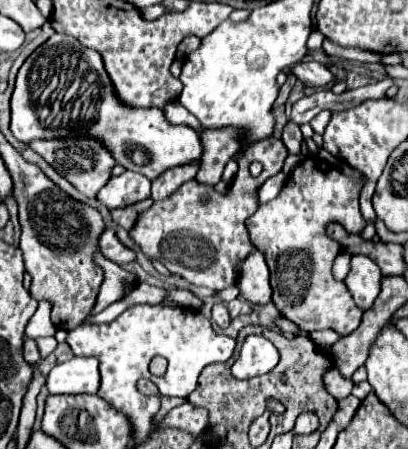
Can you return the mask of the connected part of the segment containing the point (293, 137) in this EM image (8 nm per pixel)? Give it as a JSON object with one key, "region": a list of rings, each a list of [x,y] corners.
{"region":[[[289,121],[284,127],[282,141],[284,142],[286,148],[288,148],[289,154],[300,154],[301,144],[303,141],[303,135],[300,127],[297,124]]]}

